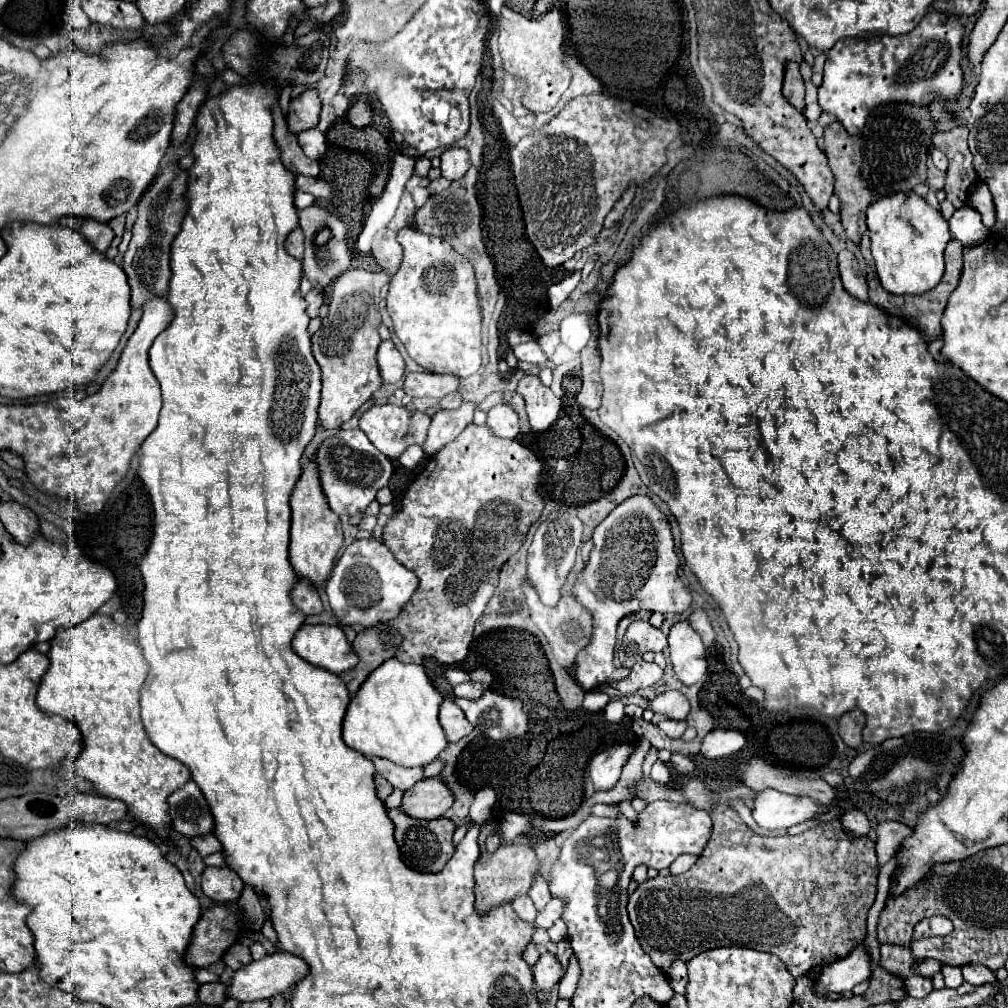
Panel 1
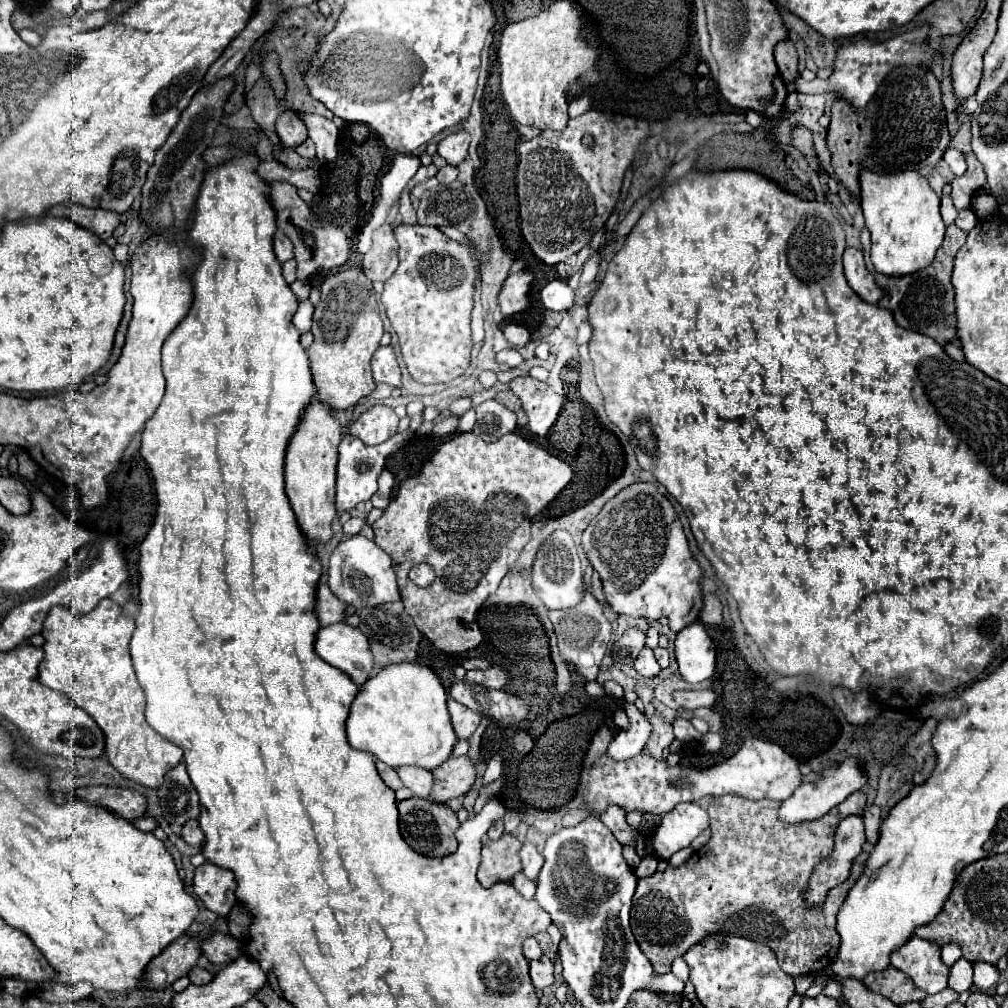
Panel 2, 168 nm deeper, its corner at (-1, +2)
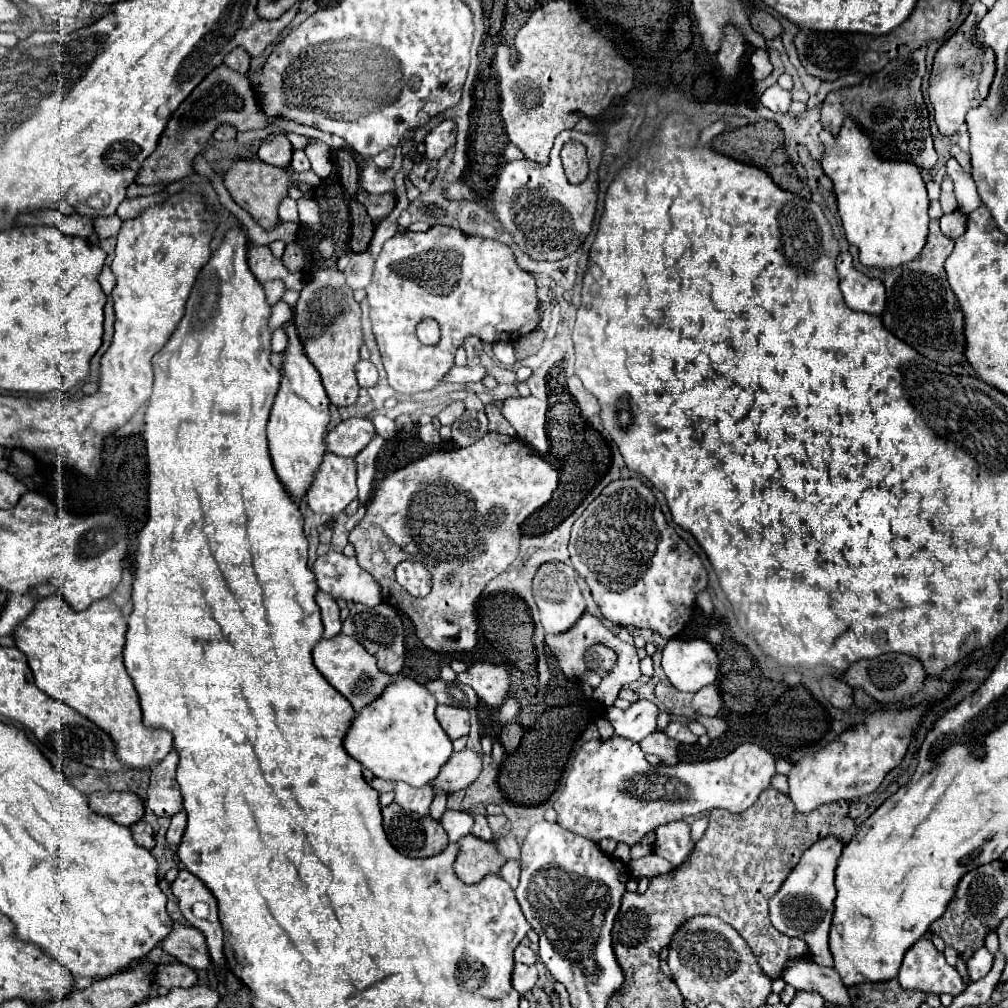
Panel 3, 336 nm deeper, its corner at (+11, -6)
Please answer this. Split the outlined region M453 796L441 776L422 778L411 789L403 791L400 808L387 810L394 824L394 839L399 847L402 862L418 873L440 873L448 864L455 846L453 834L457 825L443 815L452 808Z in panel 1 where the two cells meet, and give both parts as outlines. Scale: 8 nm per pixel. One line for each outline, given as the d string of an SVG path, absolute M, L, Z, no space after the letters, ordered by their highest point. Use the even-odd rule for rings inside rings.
M441 776L422 778L403 791L400 810L413 819L434 820L452 808L453 796Z
M400 808L387 810L387 815L394 824L394 839L399 847L402 862L418 873L440 873L455 853L453 834L457 825L444 816L434 820L413 819Z

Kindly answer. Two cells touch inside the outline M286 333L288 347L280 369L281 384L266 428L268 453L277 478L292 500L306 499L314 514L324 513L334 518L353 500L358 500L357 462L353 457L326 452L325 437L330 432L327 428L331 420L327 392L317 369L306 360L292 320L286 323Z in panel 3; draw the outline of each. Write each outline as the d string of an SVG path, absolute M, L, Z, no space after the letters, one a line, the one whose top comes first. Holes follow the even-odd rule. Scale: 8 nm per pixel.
M292 320L286 323L286 333L288 347L285 348L284 362L280 369L281 384L271 408L266 435L268 453L277 478L289 497L300 501L306 498L309 488L314 485L315 476L323 461L326 452L325 437L330 432L327 428L331 413L330 401L321 377L314 365L306 360Z
M325 452L314 485L305 498L308 507L314 514L338 516L353 500L358 500L357 477L357 462L353 457Z

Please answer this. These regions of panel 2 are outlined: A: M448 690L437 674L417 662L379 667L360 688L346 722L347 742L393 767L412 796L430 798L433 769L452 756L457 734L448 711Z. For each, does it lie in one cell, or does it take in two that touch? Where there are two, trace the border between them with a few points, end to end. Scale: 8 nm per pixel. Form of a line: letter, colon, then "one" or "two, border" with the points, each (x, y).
A: two, border (396, 770), (403, 765), (416, 765), (432, 771)

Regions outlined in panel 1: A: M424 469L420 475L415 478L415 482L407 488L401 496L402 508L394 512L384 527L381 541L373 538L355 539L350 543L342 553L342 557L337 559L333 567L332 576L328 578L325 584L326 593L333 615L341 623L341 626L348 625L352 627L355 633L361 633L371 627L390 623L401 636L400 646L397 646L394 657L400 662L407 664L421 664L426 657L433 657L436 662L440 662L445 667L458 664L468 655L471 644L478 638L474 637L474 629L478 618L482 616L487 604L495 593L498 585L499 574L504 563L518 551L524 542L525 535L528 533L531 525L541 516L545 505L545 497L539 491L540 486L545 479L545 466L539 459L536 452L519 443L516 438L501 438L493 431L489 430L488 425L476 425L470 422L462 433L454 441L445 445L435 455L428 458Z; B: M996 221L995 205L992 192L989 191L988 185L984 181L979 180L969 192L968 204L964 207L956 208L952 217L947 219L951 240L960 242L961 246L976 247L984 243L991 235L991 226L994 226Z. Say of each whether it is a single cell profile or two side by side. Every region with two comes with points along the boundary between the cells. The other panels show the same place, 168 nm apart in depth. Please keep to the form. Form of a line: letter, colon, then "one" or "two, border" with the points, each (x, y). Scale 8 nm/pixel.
A: two, border (381, 541), (402, 565), (415, 574), (418, 580), (416, 589), (399, 614), (390, 623)
B: two, border (966, 204), (971, 206), (979, 214), (981, 220), (989, 227)

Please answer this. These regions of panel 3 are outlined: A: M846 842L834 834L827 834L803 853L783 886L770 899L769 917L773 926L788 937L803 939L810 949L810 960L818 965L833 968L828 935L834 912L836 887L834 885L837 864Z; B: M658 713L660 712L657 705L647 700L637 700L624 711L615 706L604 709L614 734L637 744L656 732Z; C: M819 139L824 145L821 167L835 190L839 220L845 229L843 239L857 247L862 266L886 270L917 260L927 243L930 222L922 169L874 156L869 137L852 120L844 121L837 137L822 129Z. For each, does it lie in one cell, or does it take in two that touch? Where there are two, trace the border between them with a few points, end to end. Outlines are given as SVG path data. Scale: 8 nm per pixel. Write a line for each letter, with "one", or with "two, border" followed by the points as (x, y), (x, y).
A: one
B: one
C: one

